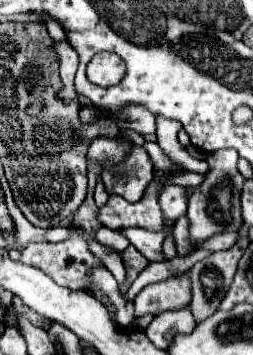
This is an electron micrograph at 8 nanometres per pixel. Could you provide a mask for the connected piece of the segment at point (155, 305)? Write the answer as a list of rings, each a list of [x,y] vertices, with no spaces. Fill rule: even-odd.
[[[188,274],[168,278],[164,282],[148,284],[146,288],[140,290],[140,294],[134,300],[136,308],[136,318],[152,314],[158,316],[158,312],[166,310],[180,310],[190,304],[190,280]]]

